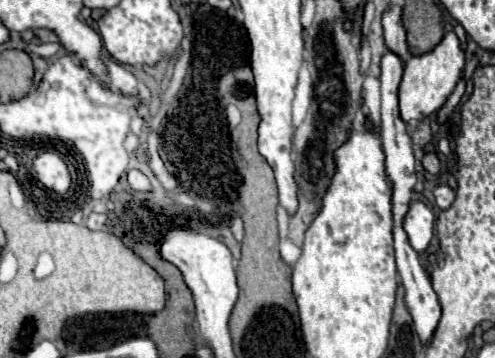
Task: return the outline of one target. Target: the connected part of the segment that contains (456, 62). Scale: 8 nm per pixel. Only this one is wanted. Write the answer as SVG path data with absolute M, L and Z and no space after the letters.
M446 32L442 42L432 50L426 52L422 56L412 56L406 66L404 66L404 78L400 82L400 116L402 120L422 120L430 114L434 114L444 102L446 98L454 92L462 70L464 70L464 50L460 46L460 40L454 32Z

